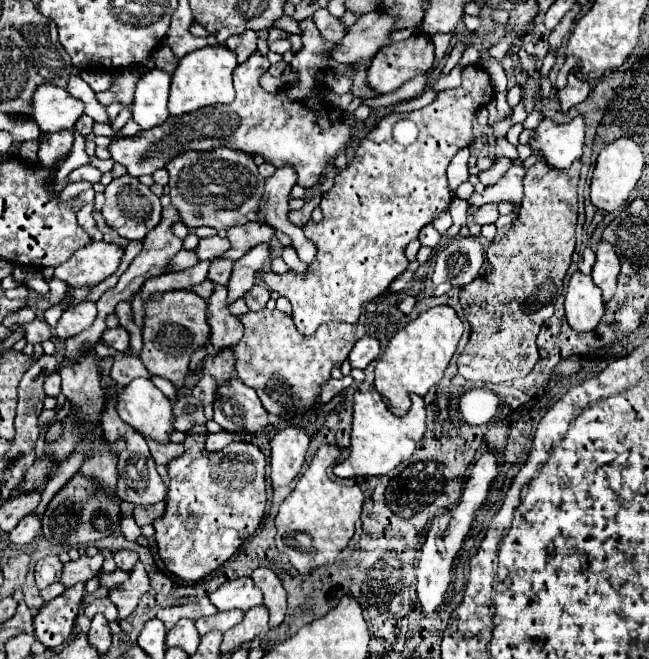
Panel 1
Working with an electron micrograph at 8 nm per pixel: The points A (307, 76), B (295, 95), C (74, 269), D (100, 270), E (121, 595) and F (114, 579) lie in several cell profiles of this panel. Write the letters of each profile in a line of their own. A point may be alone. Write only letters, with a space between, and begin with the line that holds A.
A B
C D
E
F

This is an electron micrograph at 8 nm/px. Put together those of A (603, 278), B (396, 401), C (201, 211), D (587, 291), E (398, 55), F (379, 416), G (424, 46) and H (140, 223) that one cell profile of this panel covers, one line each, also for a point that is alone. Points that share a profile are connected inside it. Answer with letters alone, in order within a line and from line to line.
A
B
C
D
E G
F
H

